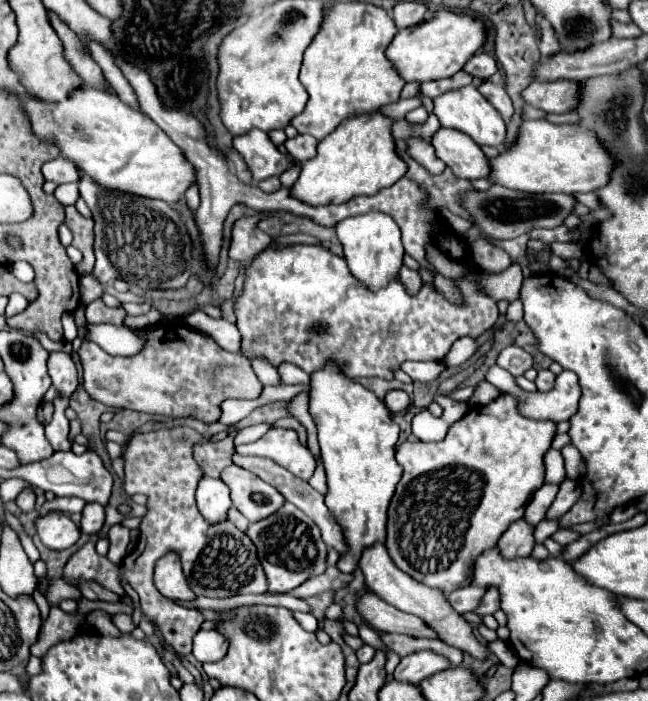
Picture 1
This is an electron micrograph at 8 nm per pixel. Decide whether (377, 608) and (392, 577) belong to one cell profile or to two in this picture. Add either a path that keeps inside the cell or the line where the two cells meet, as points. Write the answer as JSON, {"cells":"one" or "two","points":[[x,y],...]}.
{"cells":"two","points":[[367,589],[375,592],[384,602],[395,606],[398,610],[421,618],[430,628],[434,629],[434,632],[437,633],[437,639]]}

